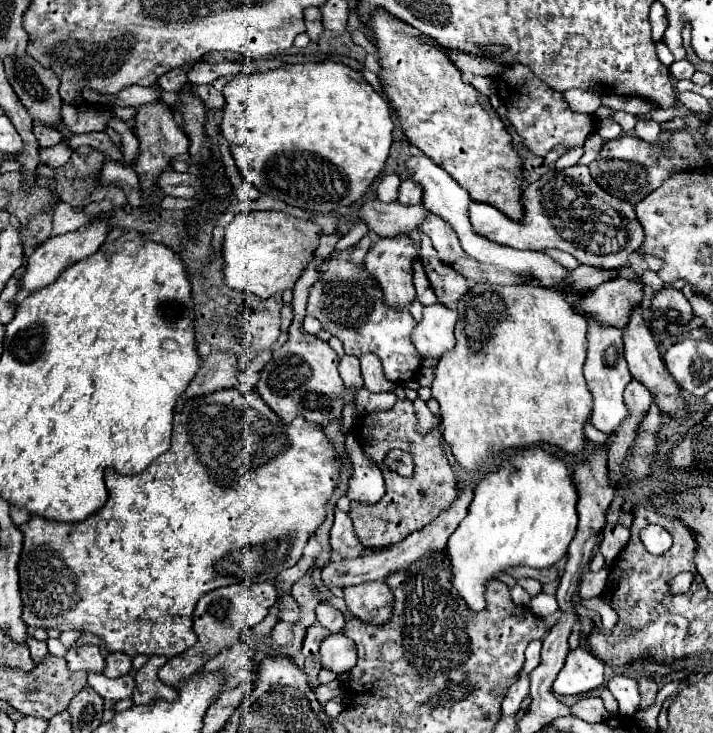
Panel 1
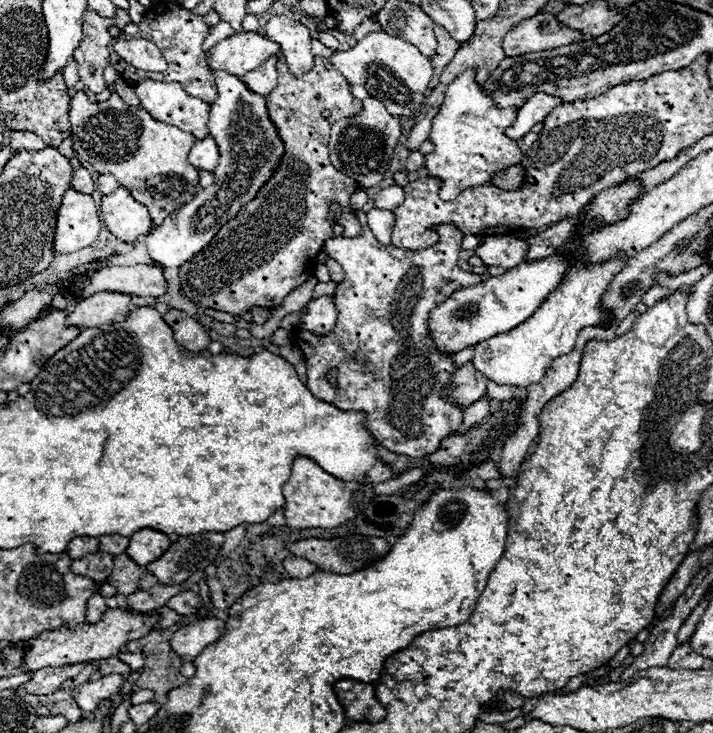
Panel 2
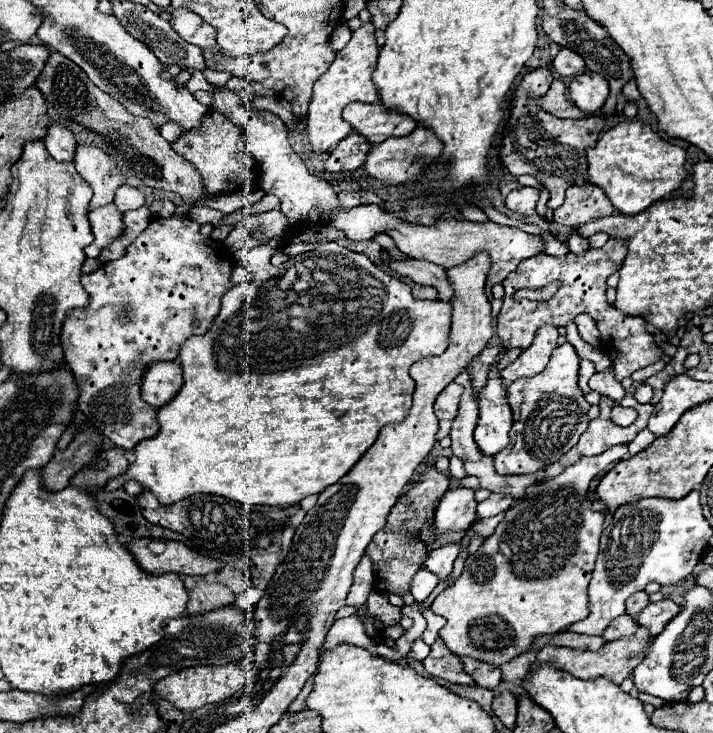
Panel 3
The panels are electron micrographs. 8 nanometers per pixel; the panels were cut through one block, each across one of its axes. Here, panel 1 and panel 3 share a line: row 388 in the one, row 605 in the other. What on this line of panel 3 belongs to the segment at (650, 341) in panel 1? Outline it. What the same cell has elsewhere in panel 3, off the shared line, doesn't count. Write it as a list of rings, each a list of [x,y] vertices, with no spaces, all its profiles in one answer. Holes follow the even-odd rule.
[[[662,600],[662,602],[654,602],[654,604],[648,604],[646,610],[642,610],[636,618],[636,622],[640,626],[646,626],[650,630],[652,636],[658,636],[660,630],[664,630],[664,626],[680,612],[682,608],[672,602],[672,600]]]

